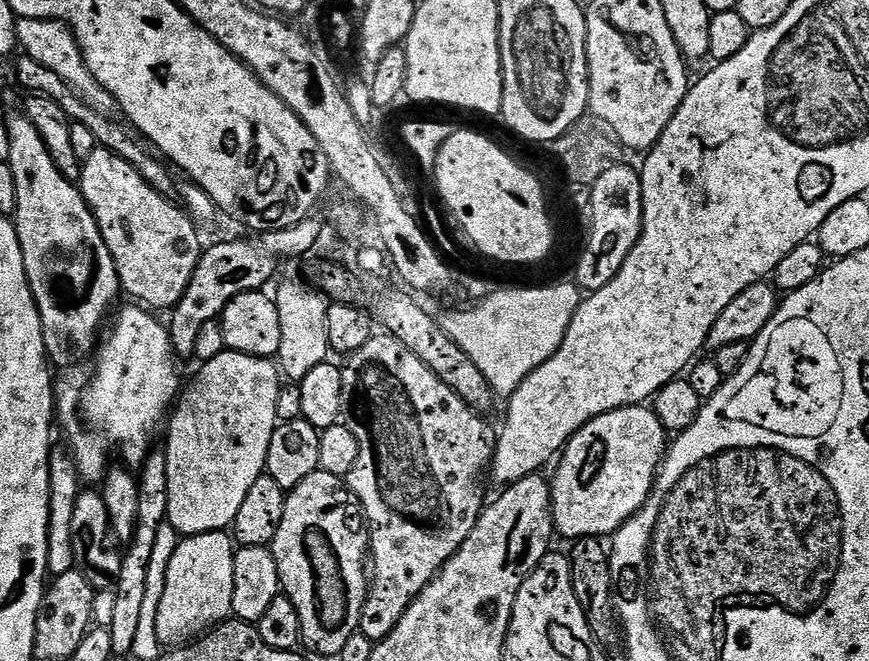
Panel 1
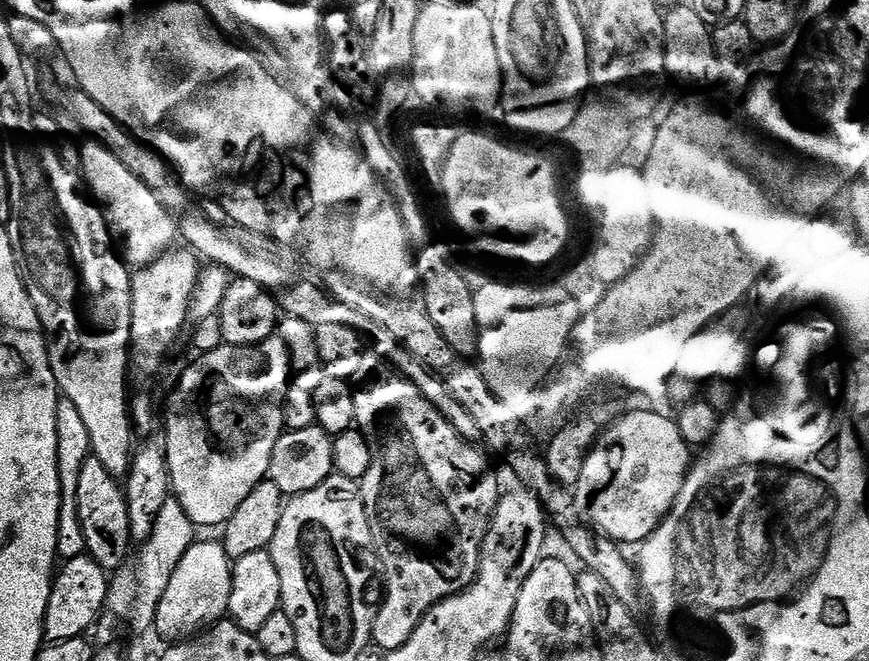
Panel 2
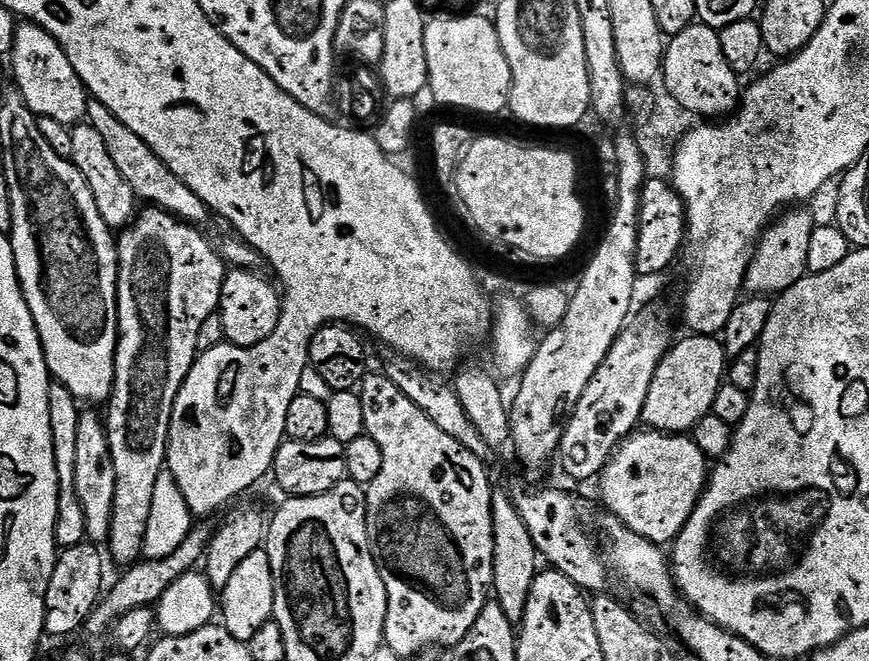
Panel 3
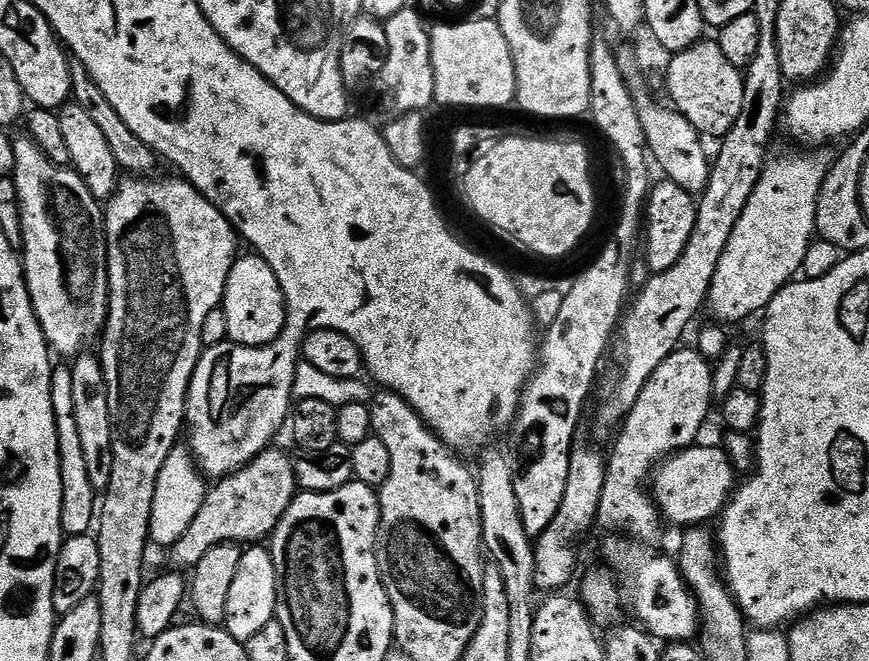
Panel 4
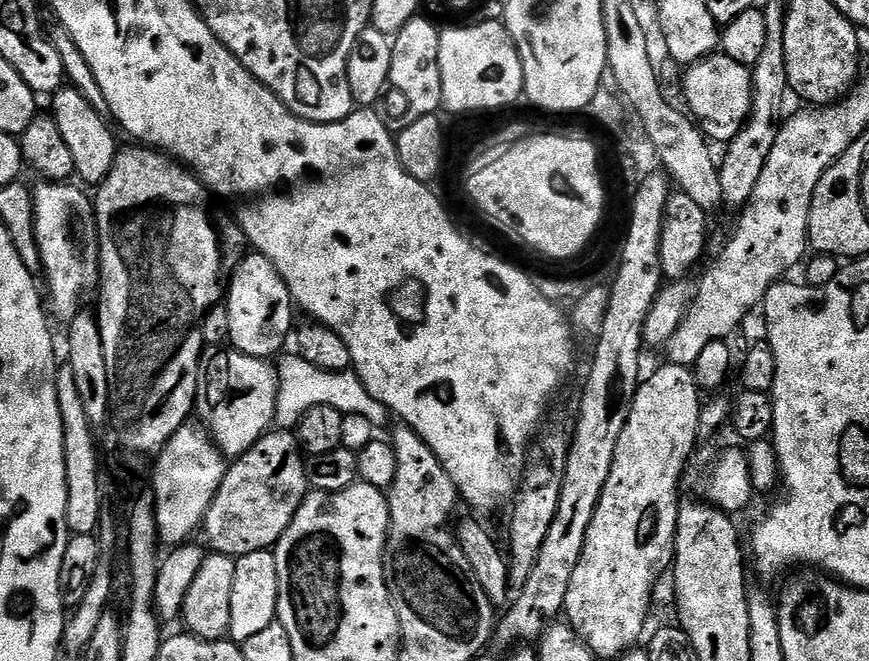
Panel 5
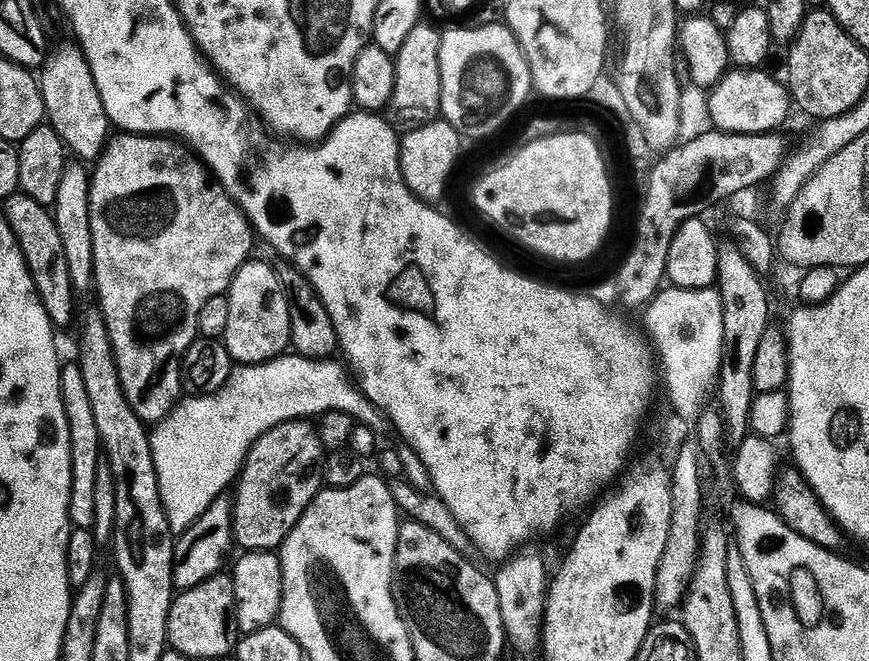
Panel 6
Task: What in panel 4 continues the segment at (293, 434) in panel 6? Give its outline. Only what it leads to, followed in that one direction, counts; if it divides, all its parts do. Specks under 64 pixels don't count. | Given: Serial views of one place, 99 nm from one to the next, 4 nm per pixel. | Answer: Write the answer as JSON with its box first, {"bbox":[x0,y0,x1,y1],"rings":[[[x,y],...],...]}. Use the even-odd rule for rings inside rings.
{"bbox":[171,446,298,569],"rings":[[[276,446],[265,448],[249,464],[231,476],[223,477],[217,484],[220,485],[213,492],[211,489],[205,495],[194,522],[190,522],[182,538],[171,545],[173,569],[195,569],[196,564],[202,562],[206,550],[219,544],[256,546],[267,541],[298,495],[293,457],[279,452]]]}

